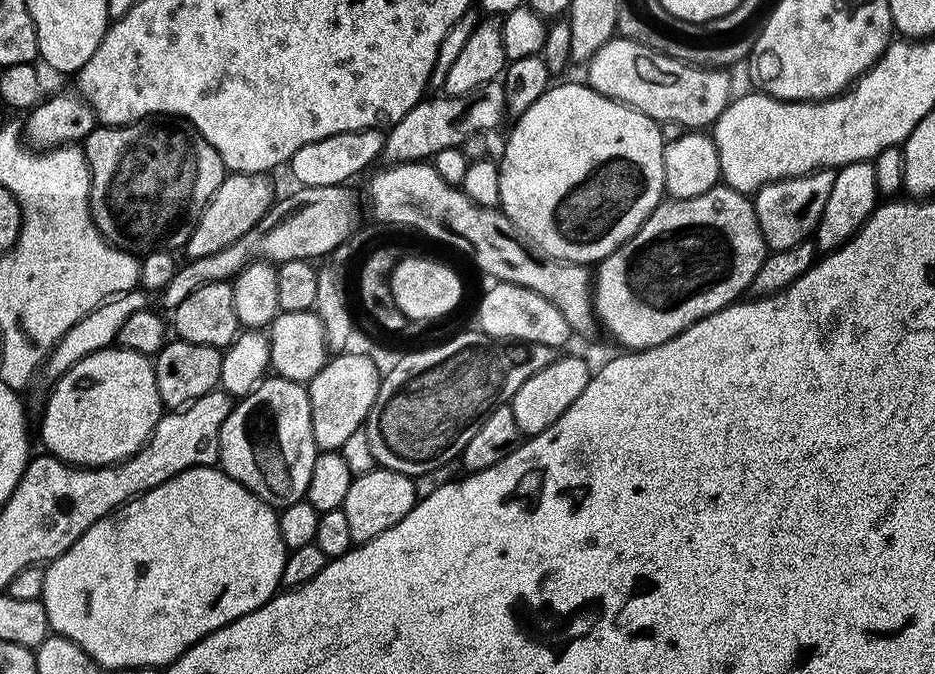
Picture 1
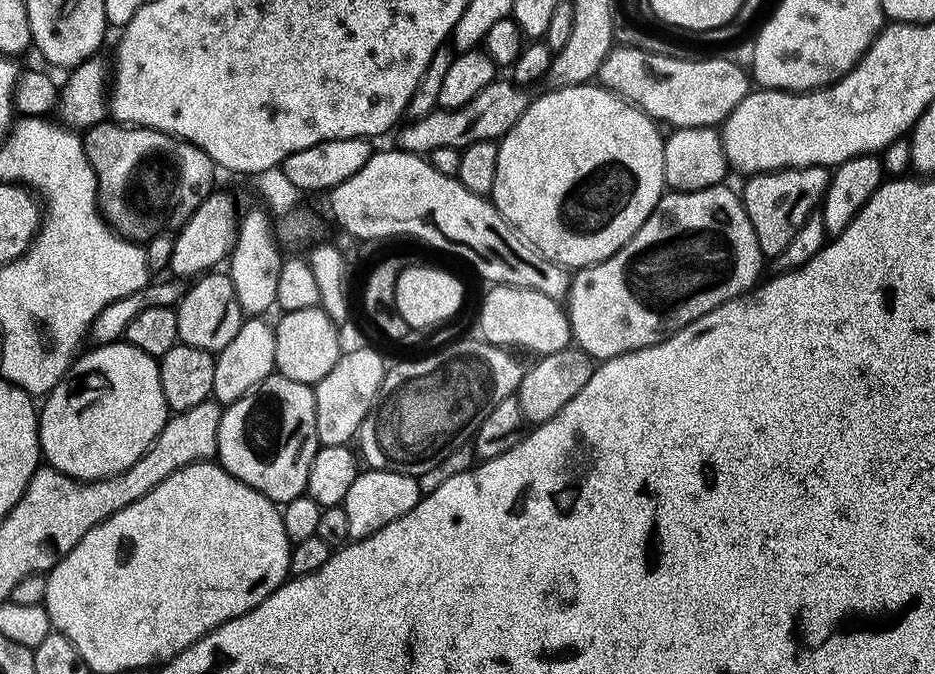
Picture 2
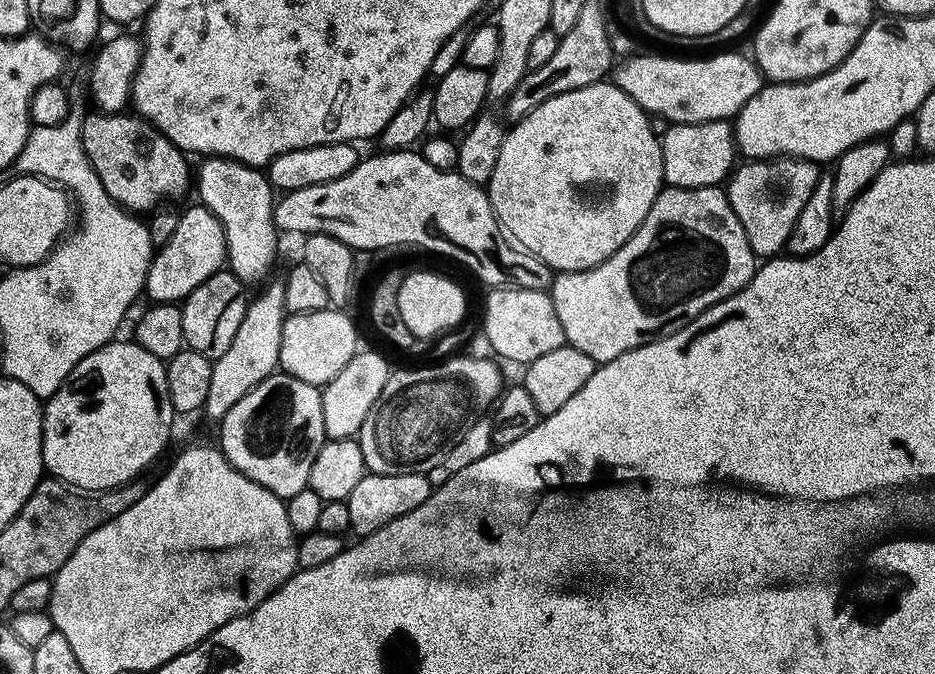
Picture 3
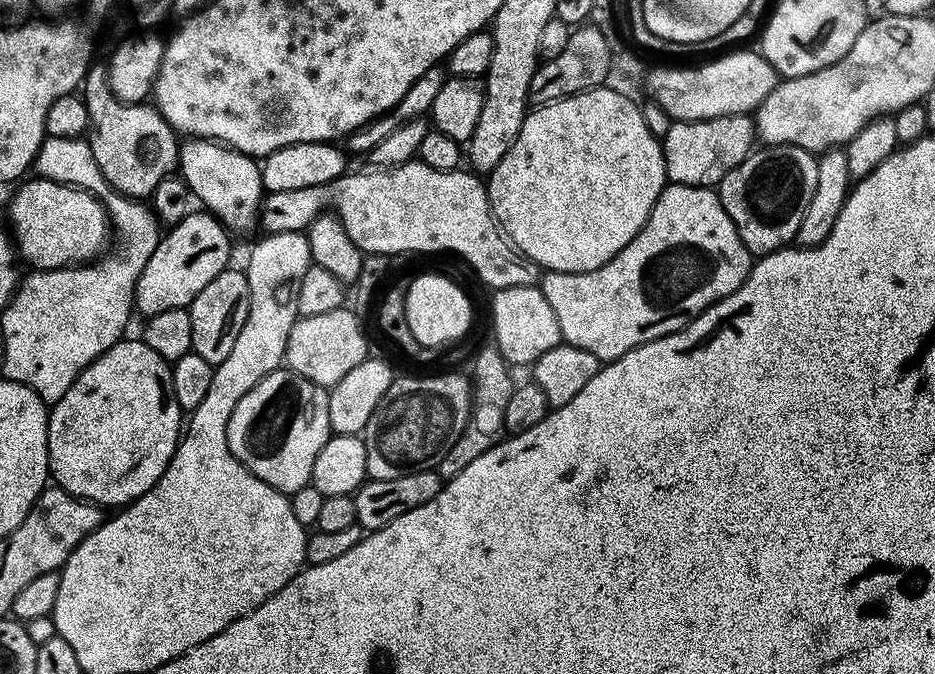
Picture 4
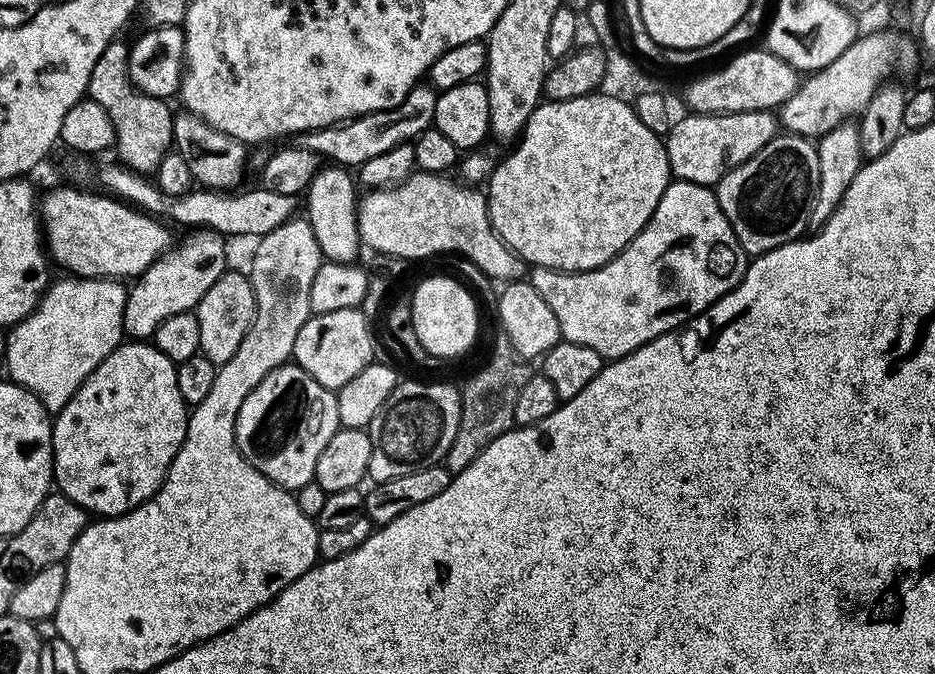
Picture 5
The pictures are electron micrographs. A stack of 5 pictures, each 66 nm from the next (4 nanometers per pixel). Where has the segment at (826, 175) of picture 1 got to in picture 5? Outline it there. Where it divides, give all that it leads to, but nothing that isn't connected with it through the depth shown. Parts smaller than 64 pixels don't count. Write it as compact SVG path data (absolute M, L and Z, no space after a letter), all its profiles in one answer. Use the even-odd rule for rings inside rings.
M777 134L750 159L725 173L714 185L714 191L722 206L722 214L726 214L742 250L749 257L761 256L791 240L799 240L809 231L810 214L818 194L818 154L815 143L807 136Z

